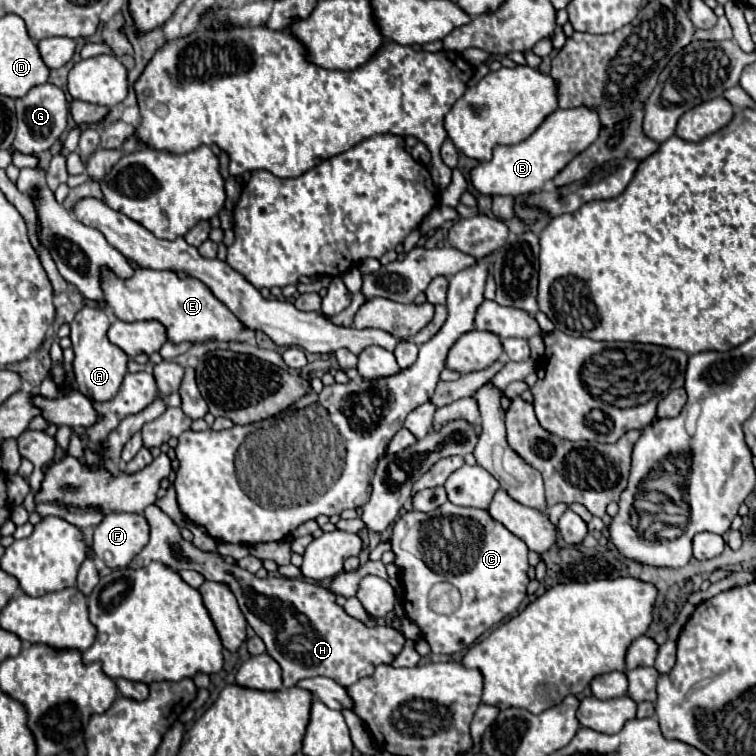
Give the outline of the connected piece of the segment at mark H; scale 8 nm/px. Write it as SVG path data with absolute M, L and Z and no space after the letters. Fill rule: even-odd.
M154 504L144 510L144 518L150 524L150 540L142 552L130 562L130 568L148 566L150 562L162 562L174 572L196 570L206 580L226 584L236 596L238 606L252 626L252 630L264 640L266 652L282 668L284 686L290 688L302 678L326 676L340 686L350 686L364 676L370 676L378 664L392 664L402 650L404 636L390 626L366 626L350 618L336 602L334 594L320 584L312 584L296 578L256 578L254 574L230 564L218 552L204 552L192 542L180 536L180 528Z

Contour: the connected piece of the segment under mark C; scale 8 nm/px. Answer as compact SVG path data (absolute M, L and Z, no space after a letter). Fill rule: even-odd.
M452 502L442 504L430 514L422 514L418 510L410 510L392 528L390 536L392 552L396 554L394 564L400 570L402 584L404 584L404 610L406 616L420 628L422 638L430 644L434 654L454 654L460 650L466 650L472 646L486 630L490 630L500 620L508 618L510 614L516 614L518 606L526 598L526 586L528 586L528 548L518 540L510 530L502 528L486 510L480 508L464 508L456 506ZM438 582L450 582L460 590L462 604L460 608L450 614L442 616L430 610L428 606L428 592Z

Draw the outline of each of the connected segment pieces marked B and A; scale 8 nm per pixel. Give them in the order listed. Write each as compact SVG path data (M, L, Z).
M576 106L568 110L554 110L538 130L528 136L524 142L514 146L496 146L490 162L482 162L472 170L472 184L478 192L488 196L522 196L536 190L552 180L570 160L574 160L580 152L584 152L602 130L602 122L596 108Z
M84 306L76 318L72 320L72 348L74 348L74 376L76 376L76 384L78 390L92 402L108 402L112 400L118 390L120 384L128 372L128 356L114 344L110 344L106 330L110 326L108 316L104 314L104 310L98 310L94 306Z

